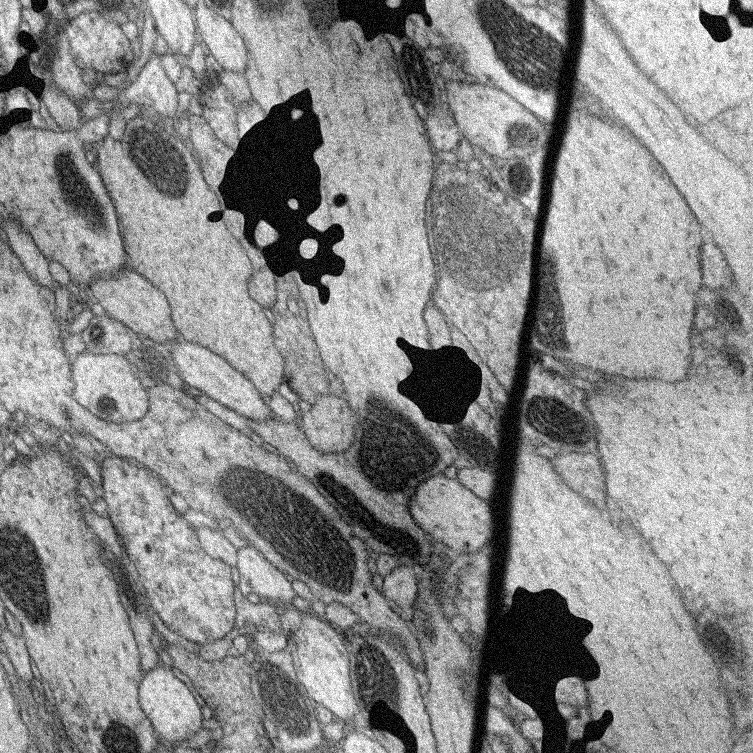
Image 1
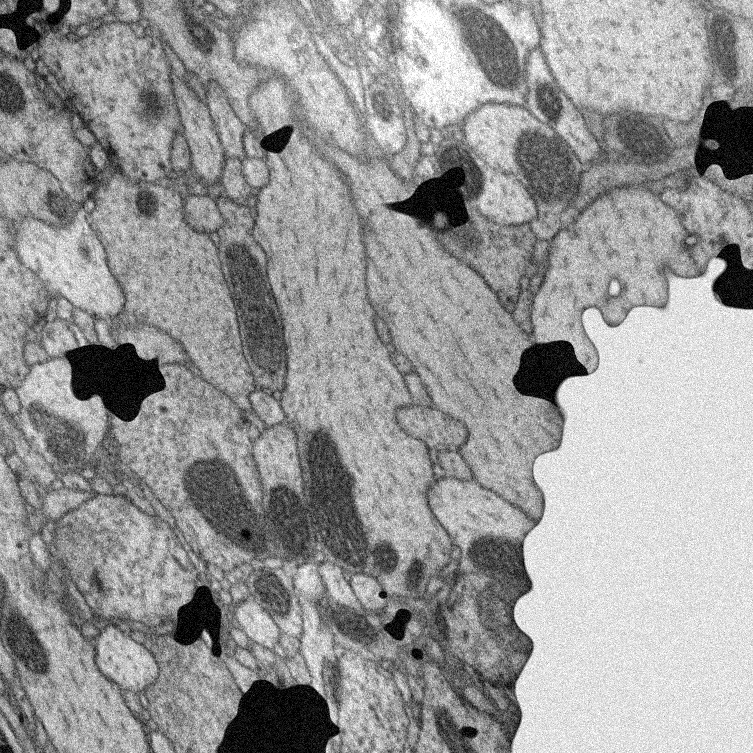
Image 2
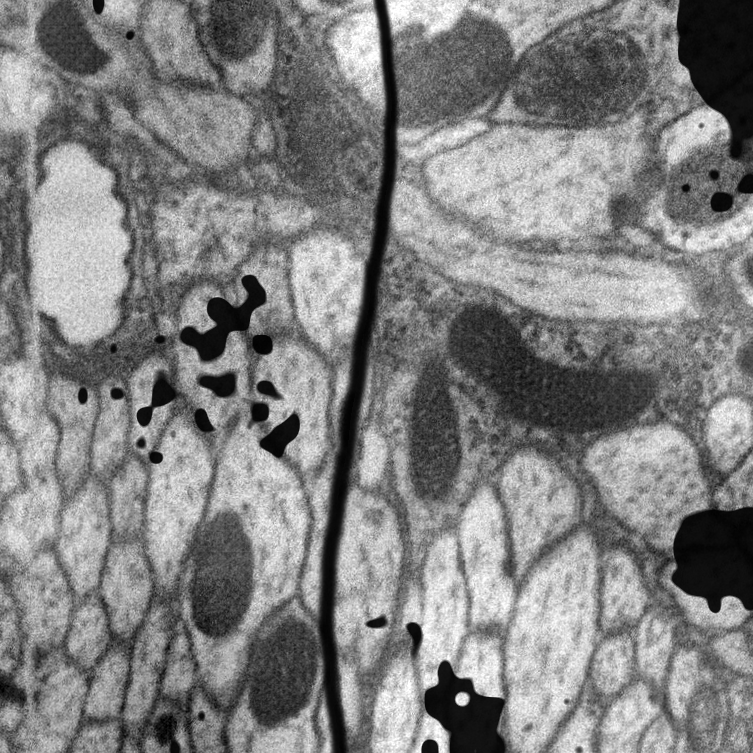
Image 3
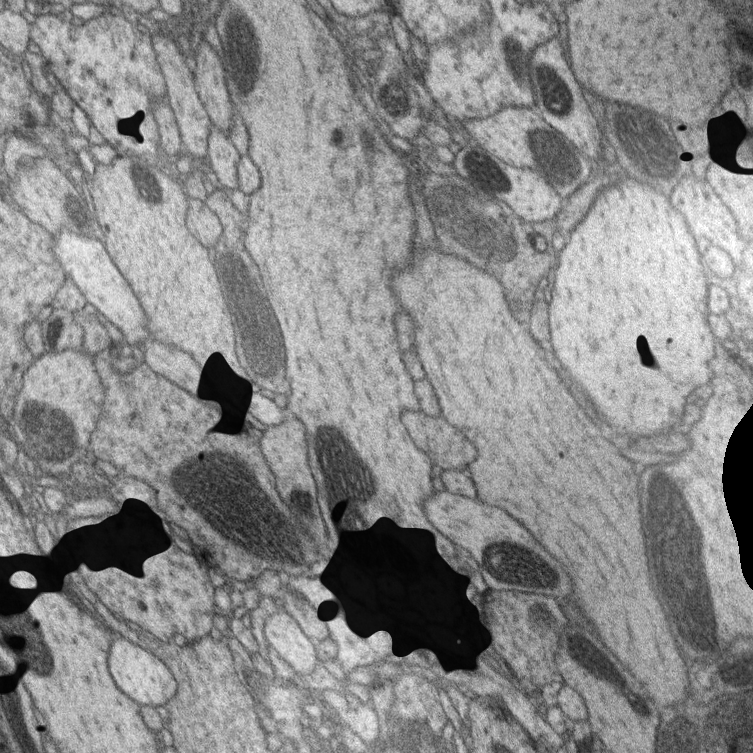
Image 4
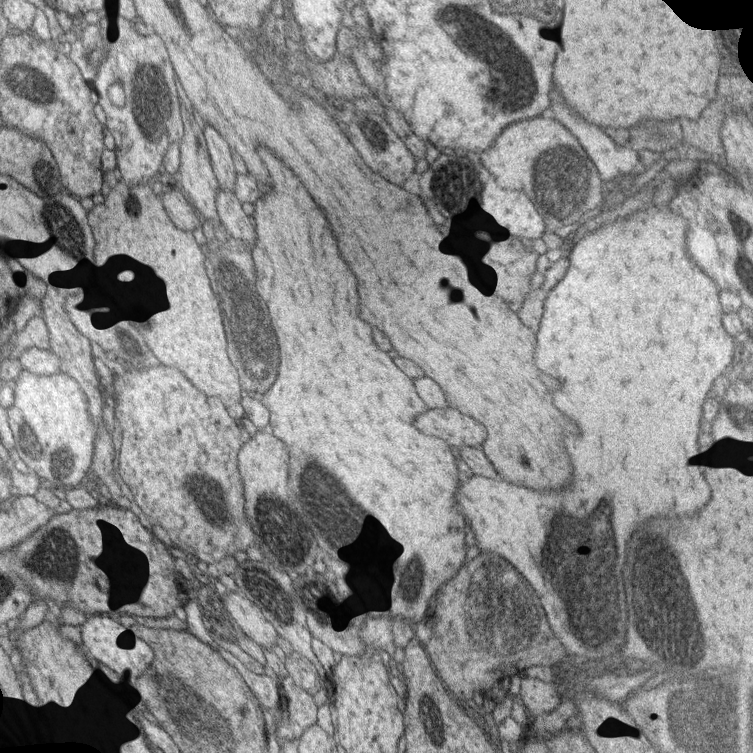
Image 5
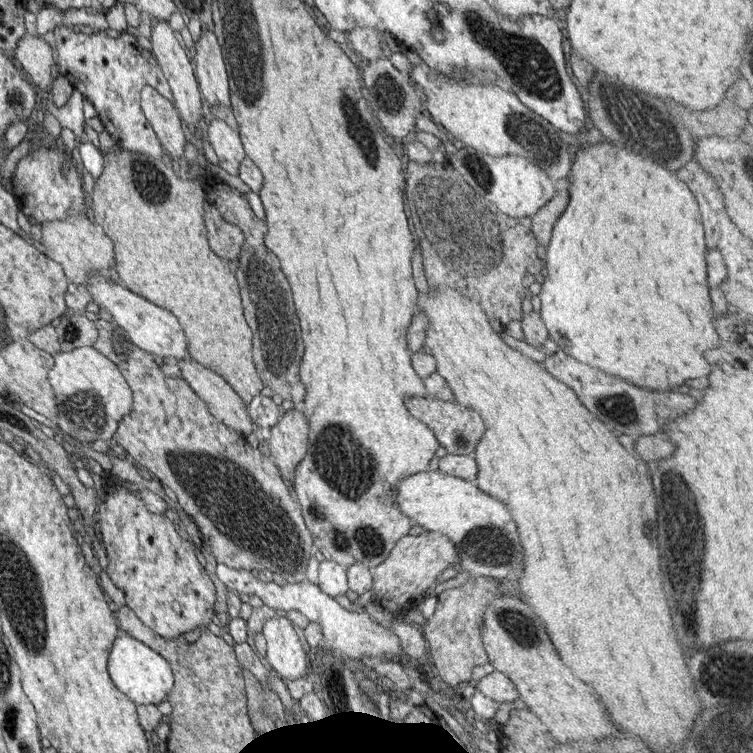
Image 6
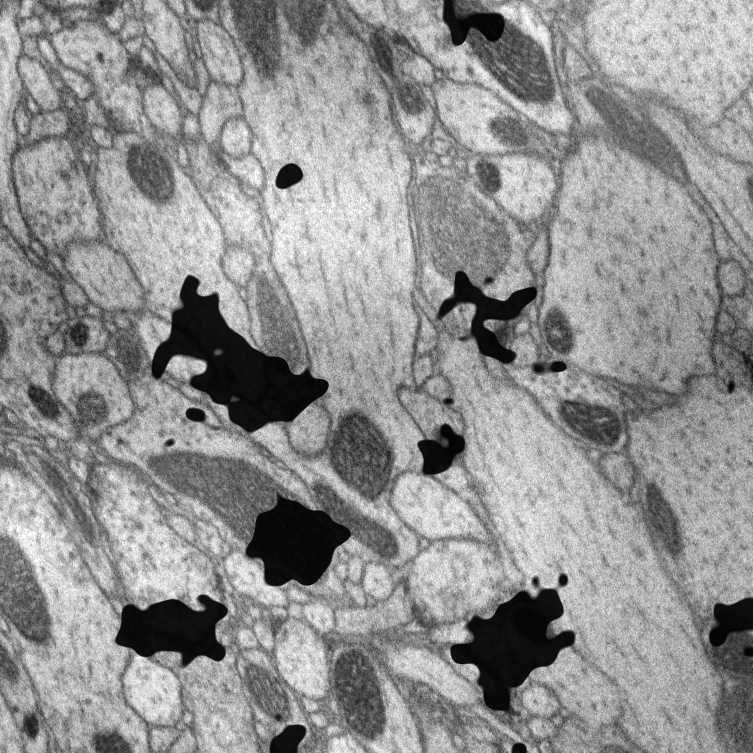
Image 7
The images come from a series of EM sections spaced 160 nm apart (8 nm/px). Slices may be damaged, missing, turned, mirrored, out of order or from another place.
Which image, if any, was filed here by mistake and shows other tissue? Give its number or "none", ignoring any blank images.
3

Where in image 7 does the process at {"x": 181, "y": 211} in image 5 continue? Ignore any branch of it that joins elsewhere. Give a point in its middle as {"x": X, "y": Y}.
{"x": 239, "y": 265}

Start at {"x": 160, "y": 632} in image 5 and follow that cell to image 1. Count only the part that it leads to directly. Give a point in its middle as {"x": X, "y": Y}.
{"x": 226, "y": 685}

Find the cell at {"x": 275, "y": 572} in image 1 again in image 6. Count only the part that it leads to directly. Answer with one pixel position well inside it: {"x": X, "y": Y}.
{"x": 351, "y": 633}

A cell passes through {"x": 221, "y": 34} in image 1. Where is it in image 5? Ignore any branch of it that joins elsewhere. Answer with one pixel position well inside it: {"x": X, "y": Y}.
{"x": 220, "y": 152}

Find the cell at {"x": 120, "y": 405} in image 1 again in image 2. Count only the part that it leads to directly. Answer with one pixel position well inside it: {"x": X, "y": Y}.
{"x": 65, "y": 413}

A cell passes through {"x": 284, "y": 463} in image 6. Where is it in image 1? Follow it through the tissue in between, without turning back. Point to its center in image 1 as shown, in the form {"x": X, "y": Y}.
{"x": 329, "y": 426}

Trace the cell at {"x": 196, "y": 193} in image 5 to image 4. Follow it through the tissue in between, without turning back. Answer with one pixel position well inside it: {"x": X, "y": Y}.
{"x": 194, "y": 123}

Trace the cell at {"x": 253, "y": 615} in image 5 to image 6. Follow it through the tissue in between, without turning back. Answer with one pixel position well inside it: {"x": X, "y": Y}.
{"x": 282, "y": 646}

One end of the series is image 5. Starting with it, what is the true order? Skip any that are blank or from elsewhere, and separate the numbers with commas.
5, 2, 4, 6, 7, 1

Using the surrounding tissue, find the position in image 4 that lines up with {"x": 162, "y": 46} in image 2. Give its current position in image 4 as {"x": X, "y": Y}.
{"x": 154, "y": 34}

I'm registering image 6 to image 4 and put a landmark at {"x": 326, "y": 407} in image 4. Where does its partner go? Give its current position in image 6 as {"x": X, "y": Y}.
{"x": 323, "y": 405}

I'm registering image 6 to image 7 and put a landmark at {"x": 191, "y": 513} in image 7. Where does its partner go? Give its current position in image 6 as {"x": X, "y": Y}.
{"x": 188, "y": 510}

